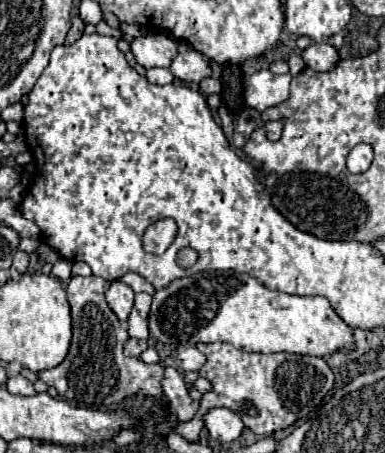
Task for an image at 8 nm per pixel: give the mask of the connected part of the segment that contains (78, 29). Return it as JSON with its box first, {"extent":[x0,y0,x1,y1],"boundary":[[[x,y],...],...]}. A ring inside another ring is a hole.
{"extent":[65,17,85,45],"boundary":[[[73,17],[73,19],[71,19],[71,29],[69,29],[67,39],[65,39],[65,45],[75,43],[75,41],[83,35],[83,27],[85,27],[85,23],[83,23],[79,17]]]}

